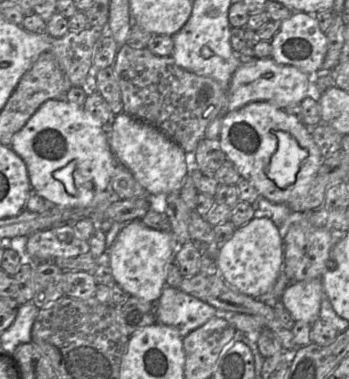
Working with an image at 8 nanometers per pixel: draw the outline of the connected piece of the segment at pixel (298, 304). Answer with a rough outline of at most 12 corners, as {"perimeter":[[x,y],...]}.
{"perimeter":[[319,278],[291,282],[280,302],[295,322],[312,325],[324,298]]}

